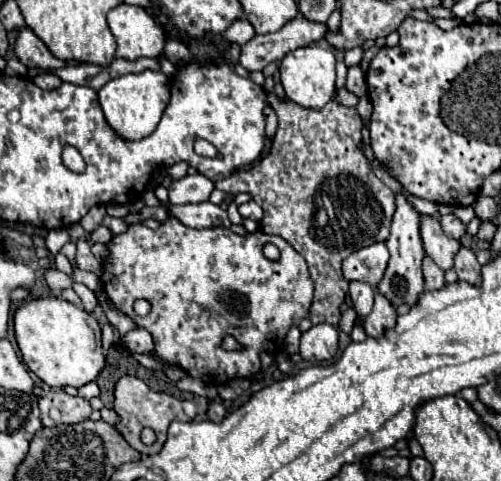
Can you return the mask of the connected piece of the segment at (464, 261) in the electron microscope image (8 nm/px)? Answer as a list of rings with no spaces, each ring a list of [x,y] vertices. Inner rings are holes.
[[[461,247],[455,253],[453,269],[457,271],[461,281],[467,281],[471,285],[479,285],[481,283],[481,265],[479,265],[479,261],[477,261],[477,257],[475,257],[475,253],[471,249]]]

